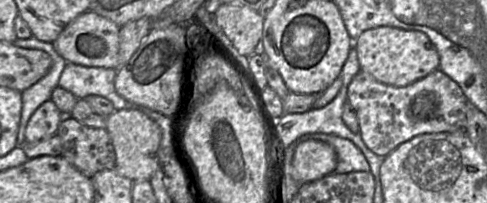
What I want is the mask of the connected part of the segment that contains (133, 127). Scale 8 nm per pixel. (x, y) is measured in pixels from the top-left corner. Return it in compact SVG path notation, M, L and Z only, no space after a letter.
M122 109L115 110L107 117L105 130L115 152L114 170L133 183L149 181L154 172L161 167L157 157L161 140L161 131L158 125L137 109Z

